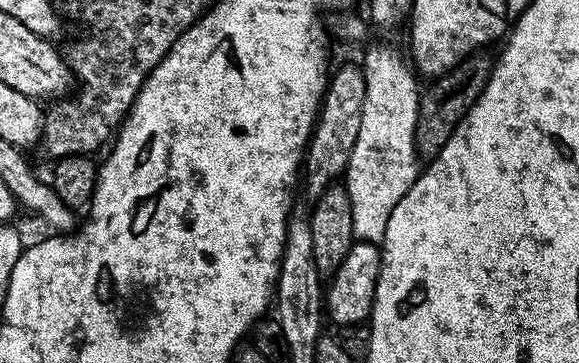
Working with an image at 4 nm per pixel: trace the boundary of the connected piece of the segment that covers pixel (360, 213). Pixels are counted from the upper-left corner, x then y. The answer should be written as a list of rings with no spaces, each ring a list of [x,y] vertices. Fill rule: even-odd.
[[[372,45],[362,60],[366,79],[366,103],[362,107],[362,127],[358,127],[358,143],[354,143],[354,155],[346,174],[346,188],[350,195],[352,214],[354,215],[354,235],[357,241],[383,242],[386,235],[386,223],[390,223],[390,211],[398,207],[402,195],[410,191],[418,176],[418,154],[416,152],[416,120],[420,106],[421,86],[416,86],[418,77],[400,58],[396,49],[388,45]]]

